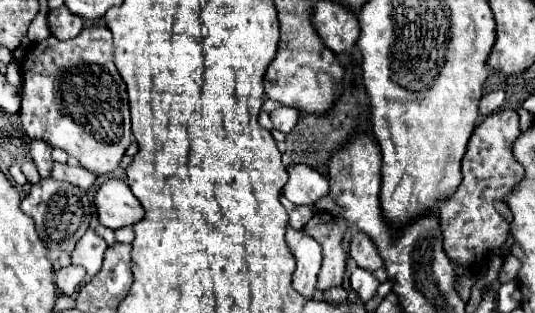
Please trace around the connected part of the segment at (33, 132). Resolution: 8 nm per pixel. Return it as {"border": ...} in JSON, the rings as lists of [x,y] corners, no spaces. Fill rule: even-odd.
{"border":[[[90,27],[70,41],[58,41],[54,35],[50,35],[42,43],[32,45],[28,49],[28,59],[24,57],[24,61],[20,63],[20,71],[22,71],[20,121],[28,137],[64,149],[68,155],[76,157],[84,169],[92,171],[94,175],[112,173],[120,165],[126,147],[134,139],[130,131],[130,109],[128,109],[126,85],[118,69],[114,67],[112,53],[114,53],[114,45],[112,45],[110,29]]]}

